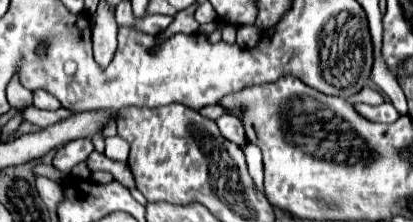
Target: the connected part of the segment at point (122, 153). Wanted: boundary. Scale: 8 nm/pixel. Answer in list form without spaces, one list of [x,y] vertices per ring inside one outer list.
[[[107,137],[105,139],[105,155],[113,161],[127,161],[127,157],[129,157],[127,141],[123,141],[119,137]]]

